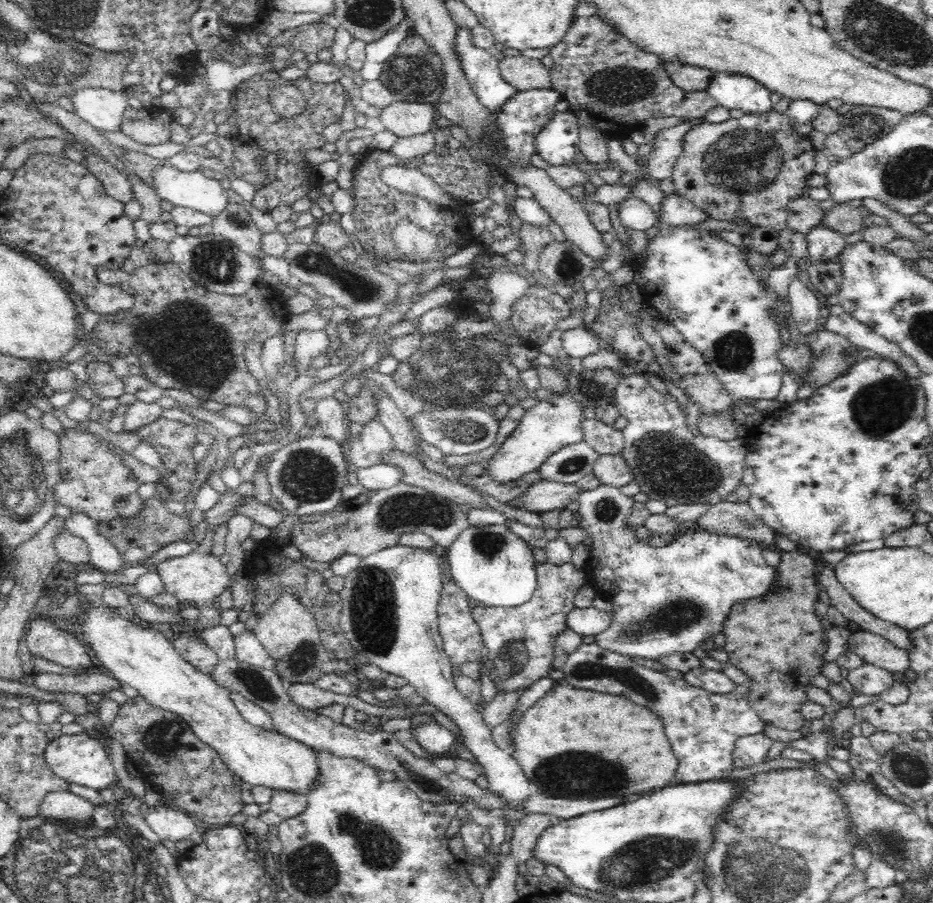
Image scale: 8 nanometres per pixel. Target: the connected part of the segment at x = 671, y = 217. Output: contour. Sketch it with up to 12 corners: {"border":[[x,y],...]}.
{"border":[[677,194],[662,202],[662,224],[692,226],[712,219]]}

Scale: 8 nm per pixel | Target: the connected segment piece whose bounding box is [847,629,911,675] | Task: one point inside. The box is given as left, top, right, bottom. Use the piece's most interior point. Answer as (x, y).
(874, 649)

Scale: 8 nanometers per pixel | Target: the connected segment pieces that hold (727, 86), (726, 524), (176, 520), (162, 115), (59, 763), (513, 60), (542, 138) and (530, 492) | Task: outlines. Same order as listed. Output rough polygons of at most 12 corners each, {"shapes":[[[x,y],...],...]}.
{"shapes":[[[713,72],[707,91],[728,110],[773,109],[768,88],[738,73]],[[748,502],[713,504],[698,530],[773,544],[777,532]],[[155,496],[132,518],[97,523],[126,567],[142,566],[176,540],[188,517]],[[124,110],[121,132],[148,146],[170,140],[171,112]],[[56,735],[53,773],[100,792],[118,780],[104,741]],[[524,54],[499,60],[518,91],[550,90],[551,72]],[[556,111],[536,134],[536,154],[570,166],[581,152],[577,118]],[[539,480],[518,500],[520,509],[562,510],[578,500],[576,483]]]}

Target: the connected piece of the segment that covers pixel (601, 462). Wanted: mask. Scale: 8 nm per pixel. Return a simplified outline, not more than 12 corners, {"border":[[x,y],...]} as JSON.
{"border":[[621,454],[601,455],[592,472],[616,488],[634,482]]}

